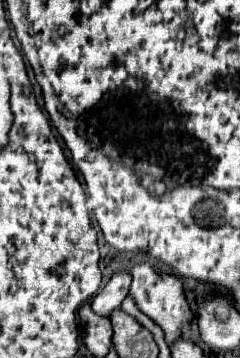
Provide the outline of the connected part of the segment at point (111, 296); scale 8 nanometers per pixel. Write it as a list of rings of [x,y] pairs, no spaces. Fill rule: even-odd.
[[[118,272],[112,276],[112,280],[94,296],[92,310],[98,316],[110,316],[116,308],[120,308],[122,300],[128,296],[132,276],[126,272]]]

